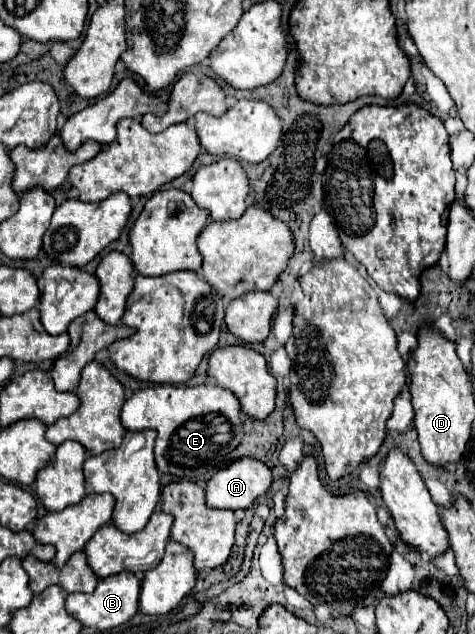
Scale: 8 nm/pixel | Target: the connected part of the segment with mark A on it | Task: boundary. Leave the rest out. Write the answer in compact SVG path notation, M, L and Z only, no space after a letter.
M240 458L220 468L206 482L206 502L212 508L248 508L258 496L270 488L270 468L260 460Z

